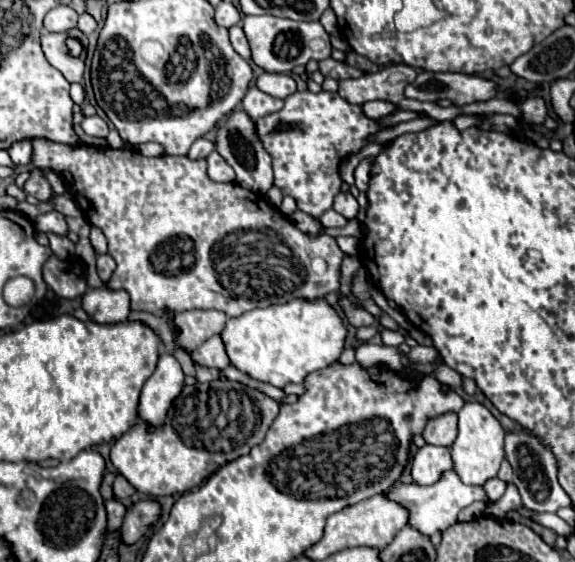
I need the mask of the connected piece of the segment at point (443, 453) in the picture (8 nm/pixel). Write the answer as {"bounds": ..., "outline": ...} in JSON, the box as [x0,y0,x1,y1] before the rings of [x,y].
{"bounds":[412,445,454,485],"outline":[[[426,445],[418,449],[412,457],[412,477],[418,485],[432,485],[442,477],[442,473],[452,469],[454,463],[448,447]]]}

